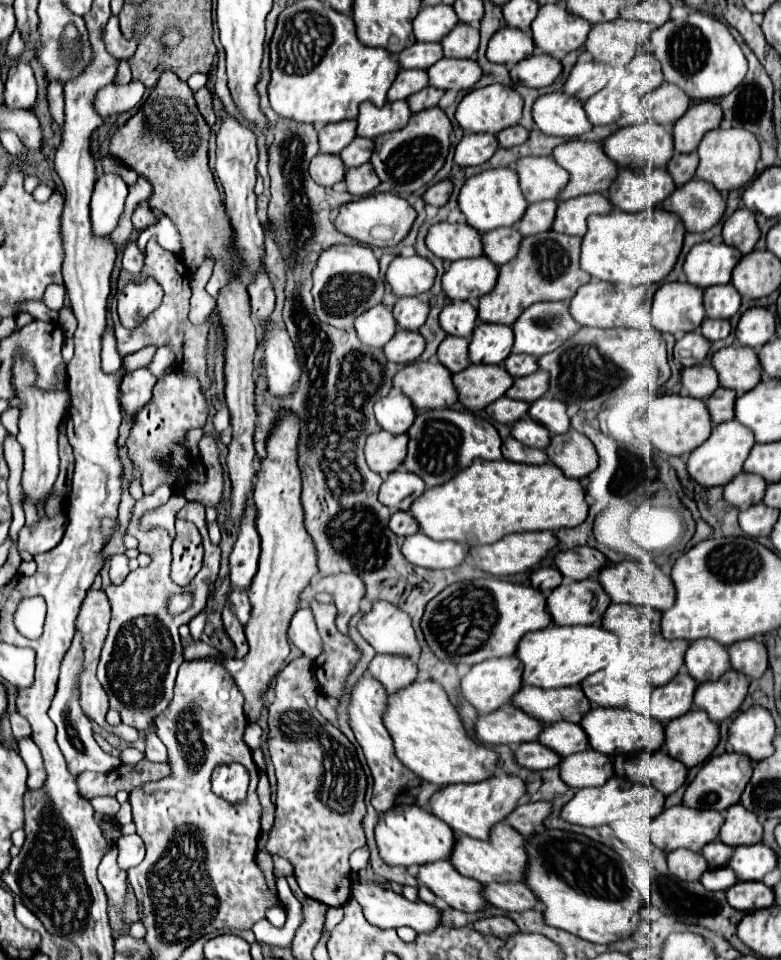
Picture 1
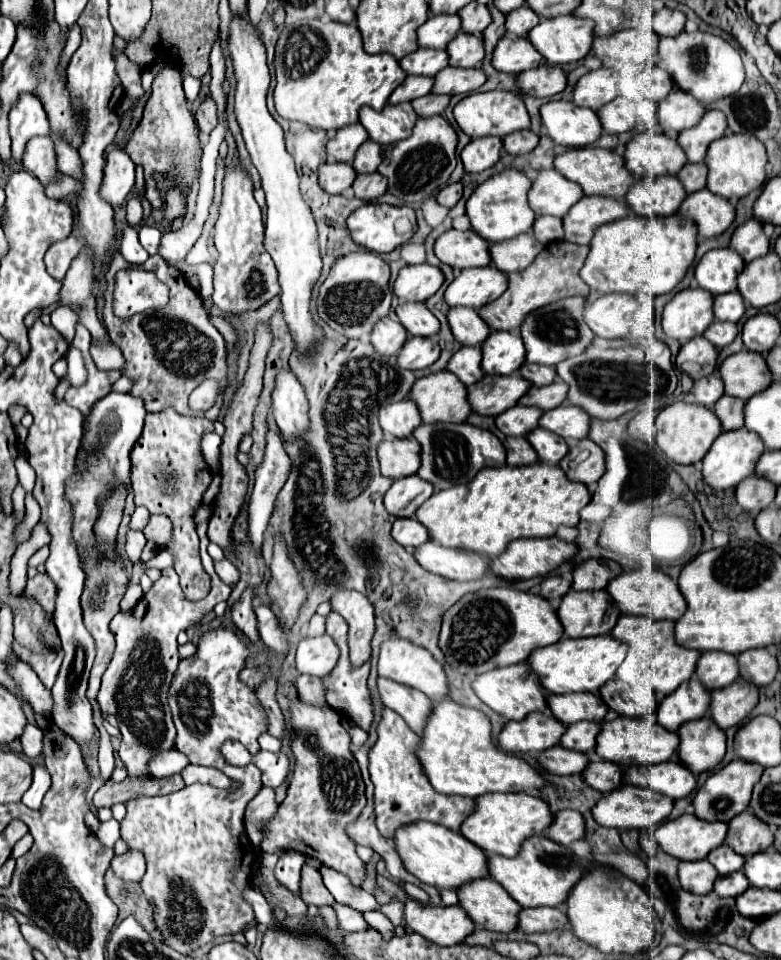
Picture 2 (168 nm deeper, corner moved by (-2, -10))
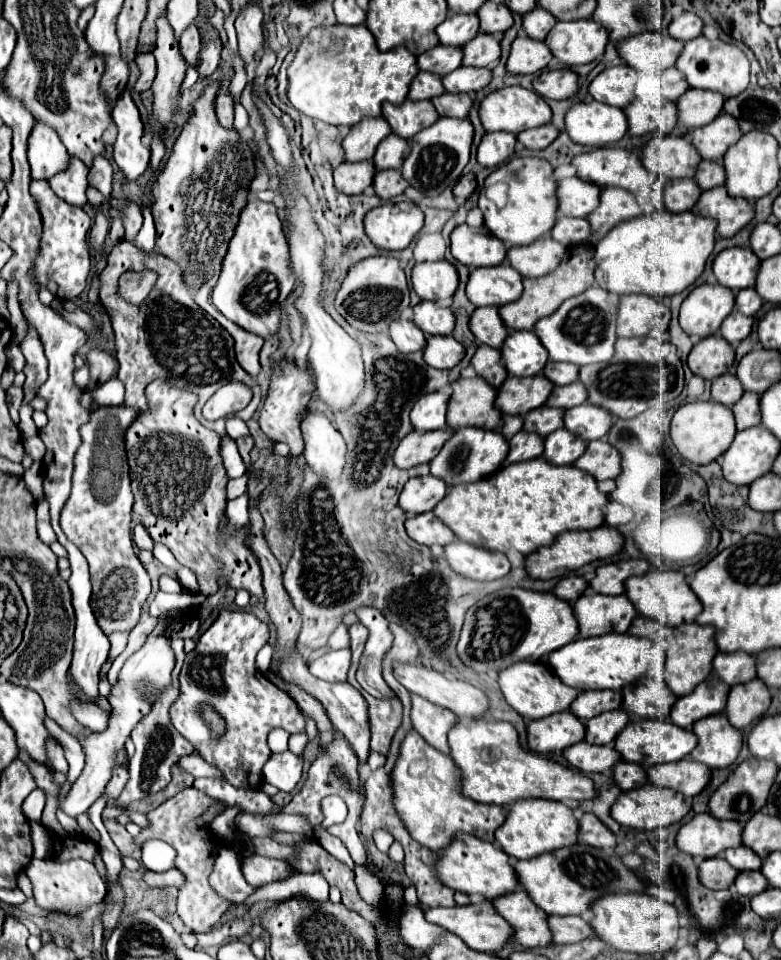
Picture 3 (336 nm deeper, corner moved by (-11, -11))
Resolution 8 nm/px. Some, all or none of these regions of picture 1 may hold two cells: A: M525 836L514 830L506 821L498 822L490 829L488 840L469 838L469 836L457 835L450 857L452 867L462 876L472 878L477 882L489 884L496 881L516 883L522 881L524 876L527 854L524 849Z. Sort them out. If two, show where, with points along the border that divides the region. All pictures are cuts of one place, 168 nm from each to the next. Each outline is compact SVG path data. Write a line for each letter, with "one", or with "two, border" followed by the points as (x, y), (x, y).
A: one

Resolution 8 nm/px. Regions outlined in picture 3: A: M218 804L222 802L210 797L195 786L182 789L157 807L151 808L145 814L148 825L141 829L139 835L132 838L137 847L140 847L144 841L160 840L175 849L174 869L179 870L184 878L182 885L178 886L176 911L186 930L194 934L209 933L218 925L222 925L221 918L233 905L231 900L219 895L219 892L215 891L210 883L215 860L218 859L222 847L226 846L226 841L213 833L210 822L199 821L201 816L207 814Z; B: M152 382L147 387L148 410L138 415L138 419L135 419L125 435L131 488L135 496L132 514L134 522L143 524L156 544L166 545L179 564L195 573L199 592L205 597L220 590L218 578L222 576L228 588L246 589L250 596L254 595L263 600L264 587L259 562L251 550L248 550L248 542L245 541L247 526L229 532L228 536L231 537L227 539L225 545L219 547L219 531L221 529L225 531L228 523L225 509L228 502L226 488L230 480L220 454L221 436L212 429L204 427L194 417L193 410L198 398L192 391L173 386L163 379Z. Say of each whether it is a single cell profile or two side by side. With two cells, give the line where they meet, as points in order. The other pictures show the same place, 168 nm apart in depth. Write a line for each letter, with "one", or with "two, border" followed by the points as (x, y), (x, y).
A: one
B: one

